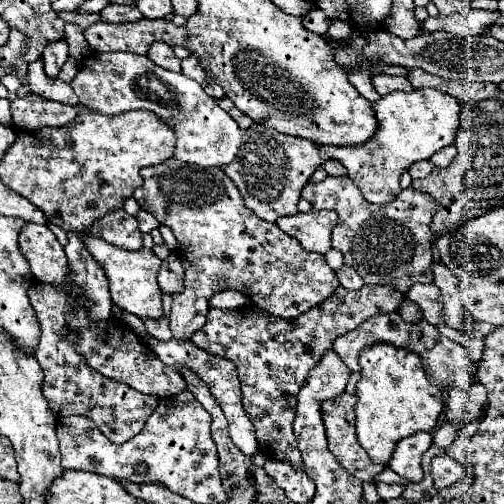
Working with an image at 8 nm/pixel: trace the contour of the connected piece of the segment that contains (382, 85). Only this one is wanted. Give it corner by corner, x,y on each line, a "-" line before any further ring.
377,74
377,76
371,78
371,82
373,82
375,90
377,90
381,96
385,96
385,94
389,94
389,92
393,92
393,90
403,90
403,92
411,92
411,90
413,90
411,82
409,82
407,78
401,78
401,76

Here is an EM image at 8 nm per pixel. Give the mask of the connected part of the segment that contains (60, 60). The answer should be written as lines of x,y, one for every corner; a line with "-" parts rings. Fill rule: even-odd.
59,40
59,42
51,42
45,50
43,50
43,60
45,60
45,74
49,78
57,78
61,66
65,64
67,60
67,42
65,40

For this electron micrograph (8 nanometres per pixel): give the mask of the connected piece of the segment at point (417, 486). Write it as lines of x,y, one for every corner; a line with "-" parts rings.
423,454
423,470
425,470
425,478
421,482
415,482
415,484
407,484
405,486
405,492
403,492
403,498
411,500
411,502
421,502
421,500
429,500
433,498
437,492
433,488
433,480
431,480
431,458
429,454

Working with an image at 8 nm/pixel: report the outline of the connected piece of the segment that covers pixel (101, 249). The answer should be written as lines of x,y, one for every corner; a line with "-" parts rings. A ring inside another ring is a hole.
83,234
83,242
89,248
89,252
95,256
95,260
101,264
101,268
107,274
109,280
109,292
111,300
139,316
139,318
161,318
163,316
163,306
161,306
161,292
159,292
159,282
157,282
157,272
161,266
161,260
155,256
153,250
149,248
139,248
139,250
123,250
115,248
113,244
107,244
105,240
99,240
95,236

